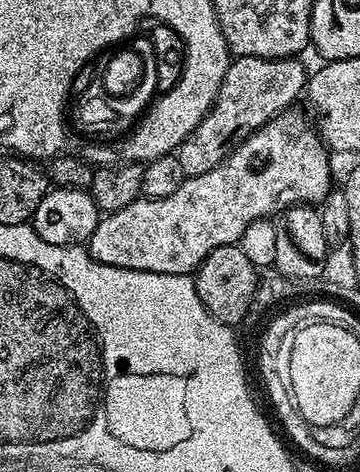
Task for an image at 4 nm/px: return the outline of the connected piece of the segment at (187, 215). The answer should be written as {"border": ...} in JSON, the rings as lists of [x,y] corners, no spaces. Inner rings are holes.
{"border":[[[288,110],[274,116],[266,126],[239,143],[213,170],[183,179],[169,198],[140,198],[121,210],[106,213],[89,241],[93,259],[118,268],[185,276],[194,273],[201,261],[217,250],[217,246],[238,244],[249,222],[274,217],[293,204],[302,202],[315,206],[326,200],[333,191],[332,157],[318,131],[309,127],[308,113],[295,111]]]}

